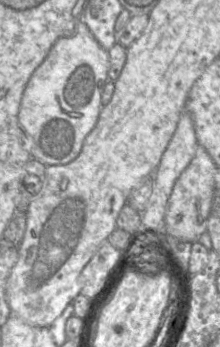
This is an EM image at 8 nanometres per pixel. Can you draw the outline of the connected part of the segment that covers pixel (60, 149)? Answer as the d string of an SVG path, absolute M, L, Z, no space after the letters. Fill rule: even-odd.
M84 21L75 31L59 38L24 89L18 113L32 158L47 165L63 165L80 153L84 140L95 127L102 108L101 94L108 82L110 60Z

